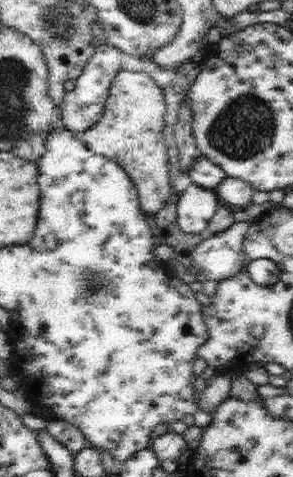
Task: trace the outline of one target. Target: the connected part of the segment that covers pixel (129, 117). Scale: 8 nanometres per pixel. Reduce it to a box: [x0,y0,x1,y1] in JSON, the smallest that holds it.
[84,69,173,214]

